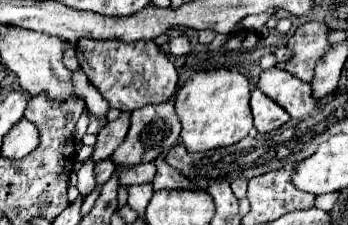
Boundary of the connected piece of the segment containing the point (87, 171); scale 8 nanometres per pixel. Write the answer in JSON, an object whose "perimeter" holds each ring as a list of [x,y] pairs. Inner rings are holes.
{"perimeter":[[[88,158],[82,162],[82,168],[78,172],[78,190],[80,194],[88,196],[94,190],[96,182],[94,182],[94,160]]]}

